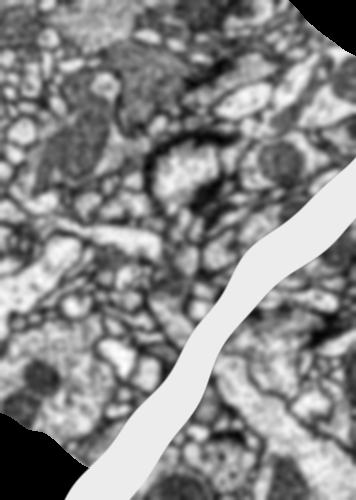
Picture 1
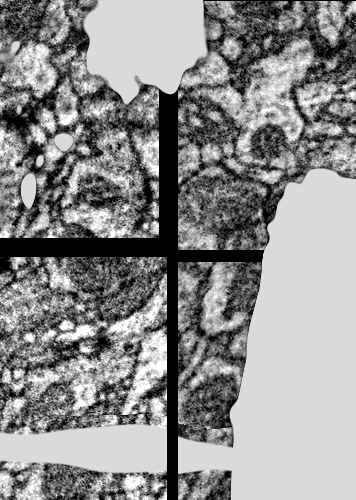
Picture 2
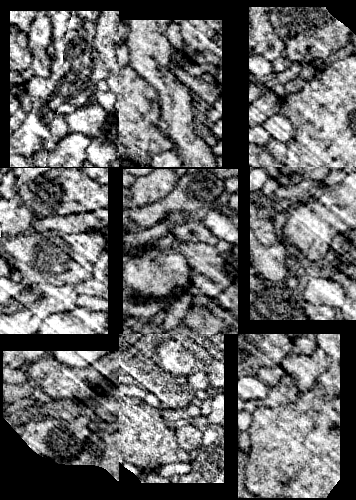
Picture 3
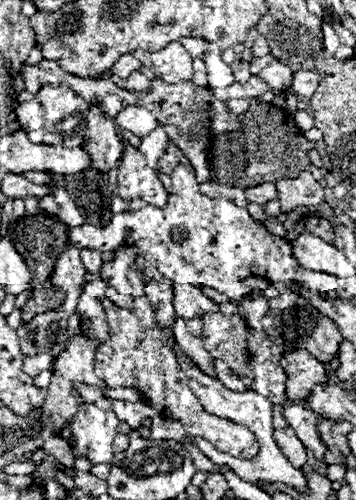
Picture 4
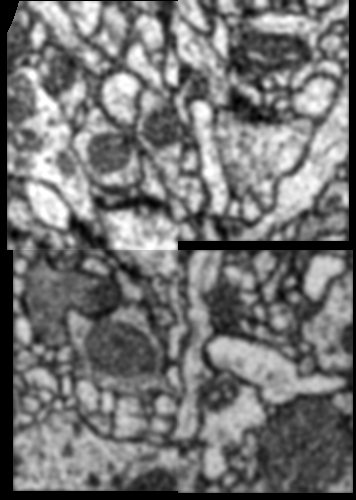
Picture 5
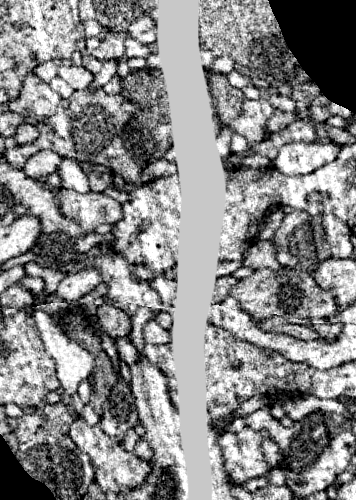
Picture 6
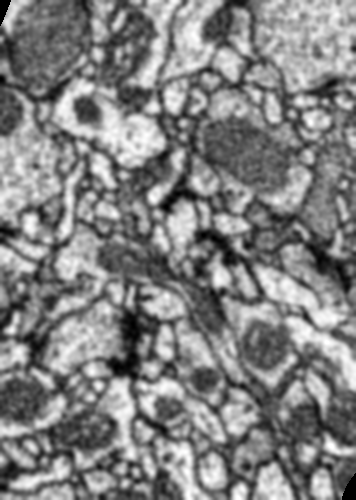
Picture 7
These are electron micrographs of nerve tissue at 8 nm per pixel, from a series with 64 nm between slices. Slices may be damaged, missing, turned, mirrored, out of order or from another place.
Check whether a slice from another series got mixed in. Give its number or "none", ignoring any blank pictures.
none

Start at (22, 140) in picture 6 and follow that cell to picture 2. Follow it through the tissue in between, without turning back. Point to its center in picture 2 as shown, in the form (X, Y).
(230, 47)

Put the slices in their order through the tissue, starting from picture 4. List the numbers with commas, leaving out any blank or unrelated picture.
4, 6, 5, 1, 3, 7, 2

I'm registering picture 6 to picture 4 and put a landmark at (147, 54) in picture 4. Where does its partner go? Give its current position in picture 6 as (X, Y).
(14, 104)

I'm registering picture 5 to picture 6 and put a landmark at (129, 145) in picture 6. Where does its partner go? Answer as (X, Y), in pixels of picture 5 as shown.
(112, 311)

